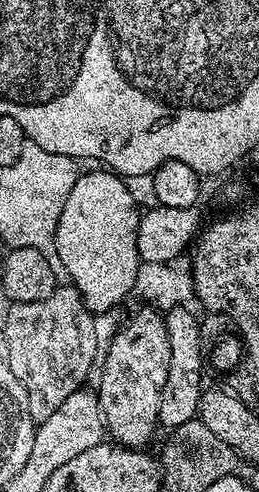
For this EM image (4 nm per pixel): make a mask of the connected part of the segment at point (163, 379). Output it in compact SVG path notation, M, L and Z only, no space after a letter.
M143 307L147 309L137 309L124 322L123 320L118 324L117 334L111 339L109 353L106 355L105 365L101 367L102 377L99 388L96 390L96 396L101 404L101 414L104 417L104 426L107 430L108 436L113 436L112 440L118 445L123 445L127 449L141 449L153 437L153 432L158 432L159 426L157 423L157 416L159 415L159 395L163 391L163 383L167 383L167 367L171 363L171 343L167 343L167 327L165 326L165 318L156 308Z

